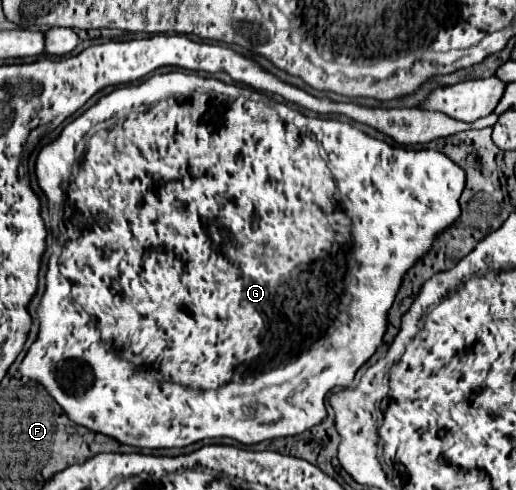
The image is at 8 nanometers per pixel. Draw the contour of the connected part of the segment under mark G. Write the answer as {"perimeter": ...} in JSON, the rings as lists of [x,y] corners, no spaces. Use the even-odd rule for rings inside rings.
{"perimeter":[[[191,72],[153,74],[151,78],[147,78],[147,80],[143,80],[139,84],[121,86],[121,88],[115,88],[113,92],[101,96],[89,110],[85,110],[81,116],[77,116],[73,122],[69,122],[53,142],[45,144],[41,148],[41,152],[37,156],[37,162],[35,162],[35,174],[37,174],[37,184],[39,184],[39,176],[57,176],[57,182],[55,182],[57,184],[57,192],[55,192],[55,196],[57,194],[61,196],[59,200],[63,204],[63,212],[61,210],[51,210],[51,200],[53,200],[53,192],[51,192],[51,198],[47,196],[47,208],[49,208],[51,232],[53,232],[53,238],[55,238],[57,243],[52,245],[53,253],[49,259],[46,273],[46,289],[39,306],[37,306],[37,316],[39,316],[39,322],[41,322],[39,324],[39,334],[37,334],[35,342],[31,344],[31,348],[27,350],[25,358],[21,360],[19,372],[23,376],[27,376],[29,380],[35,380],[37,384],[43,384],[43,388],[47,388],[47,392],[55,398],[55,402],[67,412],[69,420],[73,420],[75,424],[81,424],[81,426],[85,426],[85,428],[89,428],[93,432],[107,434],[107,436],[119,440],[121,444],[129,444],[129,446],[137,446],[137,448],[183,448],[187,444],[193,444],[193,442],[199,442],[199,440],[205,440],[205,438],[233,438],[233,440],[237,440],[241,444],[257,444],[257,442],[271,440],[271,438],[295,436],[295,434],[301,434],[301,432],[305,432],[307,428],[311,428],[315,424],[321,424],[325,420],[325,416],[327,416],[325,396],[329,392],[333,392],[333,390],[349,388],[349,384],[355,378],[355,372],[373,356],[373,352],[381,344],[383,332],[387,330],[387,312],[391,310],[391,304],[393,304],[393,300],[395,300],[395,296],[399,292],[399,284],[401,284],[405,272],[411,268],[411,264],[419,262],[419,256],[425,256],[431,250],[431,244],[435,244],[435,236],[439,236],[439,232],[443,232],[443,228],[449,228],[459,218],[459,212],[461,212],[459,196],[461,196],[463,186],[465,186],[465,172],[455,162],[451,162],[445,154],[441,154],[437,150],[431,150],[431,148],[411,150],[411,148],[403,148],[403,146],[391,146],[391,144],[387,144],[383,140],[367,136],[365,132],[361,132],[359,128],[355,128],[355,126],[351,126],[347,122],[341,122],[341,120],[335,120],[335,118],[305,116],[303,112],[293,110],[287,104],[275,102],[273,98],[265,96],[259,90],[247,88],[247,92],[245,92],[243,86],[225,84],[225,82],[217,80],[217,78],[203,78],[203,76],[197,76],[197,74],[191,74]],[[321,152],[327,156],[327,162],[321,158]],[[111,282],[113,282],[111,290],[115,290],[115,306],[113,308],[111,308],[111,294],[107,292]]]}

